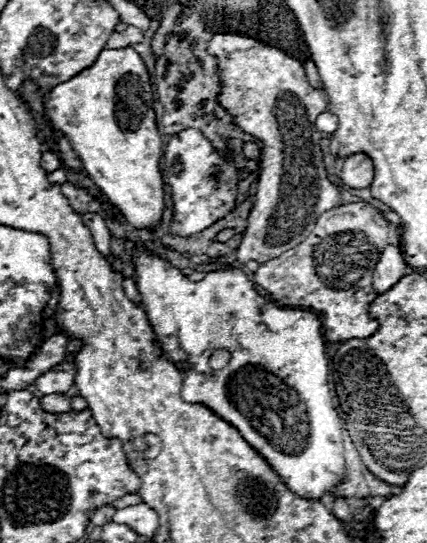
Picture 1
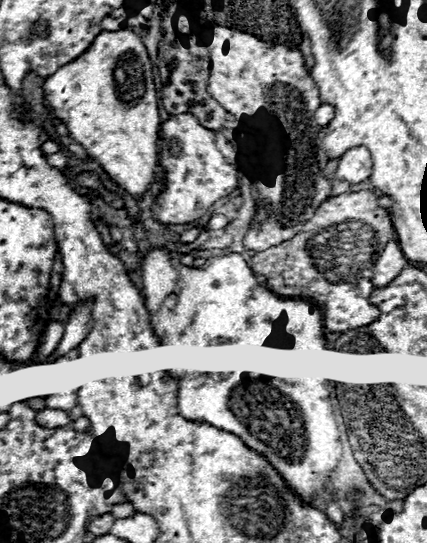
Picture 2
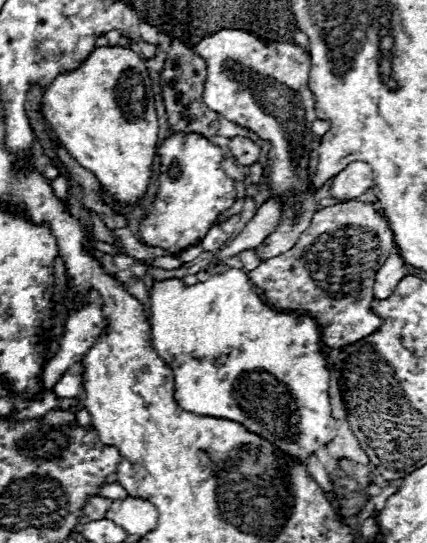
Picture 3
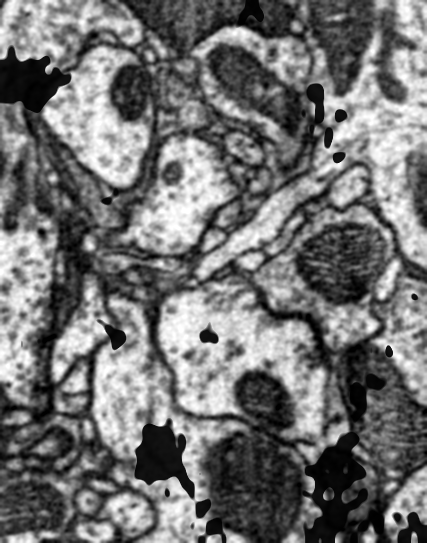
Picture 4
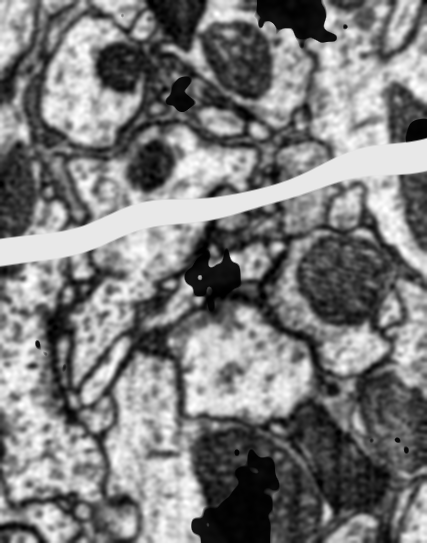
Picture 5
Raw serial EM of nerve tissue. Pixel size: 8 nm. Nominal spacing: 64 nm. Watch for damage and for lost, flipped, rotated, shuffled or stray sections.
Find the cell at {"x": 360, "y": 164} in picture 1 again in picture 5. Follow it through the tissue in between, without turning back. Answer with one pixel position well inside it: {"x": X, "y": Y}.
{"x": 344, "y": 214}

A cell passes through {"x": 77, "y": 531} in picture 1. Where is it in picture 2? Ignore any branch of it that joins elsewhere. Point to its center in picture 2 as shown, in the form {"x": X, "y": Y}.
{"x": 43, "y": 487}

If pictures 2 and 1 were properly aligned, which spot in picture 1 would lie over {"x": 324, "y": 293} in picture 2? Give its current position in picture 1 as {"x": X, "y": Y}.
{"x": 324, "y": 304}

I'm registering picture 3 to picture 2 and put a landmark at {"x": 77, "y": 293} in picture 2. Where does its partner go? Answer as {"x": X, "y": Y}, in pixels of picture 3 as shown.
{"x": 78, "y": 310}

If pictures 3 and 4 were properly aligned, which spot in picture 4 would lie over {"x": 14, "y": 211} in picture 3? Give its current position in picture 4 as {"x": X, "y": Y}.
{"x": 14, "y": 211}

